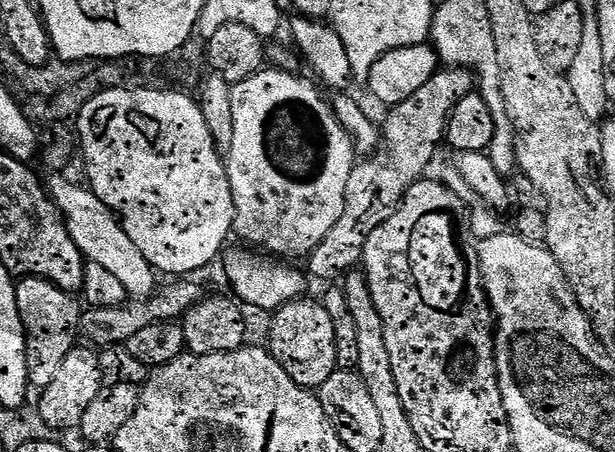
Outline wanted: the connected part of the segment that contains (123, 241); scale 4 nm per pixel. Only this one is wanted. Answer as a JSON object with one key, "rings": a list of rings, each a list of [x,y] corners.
{"rings":[[[60,174],[53,175],[52,181],[47,181],[46,187],[50,199],[56,204],[70,230],[70,238],[78,246],[78,250],[91,263],[104,267],[109,274],[114,274],[126,286],[129,297],[147,298],[157,291],[156,279],[158,273],[155,268],[142,258],[142,250],[130,242],[130,234],[121,226],[120,221],[108,211],[108,207],[97,198],[91,188],[71,184]]]}

